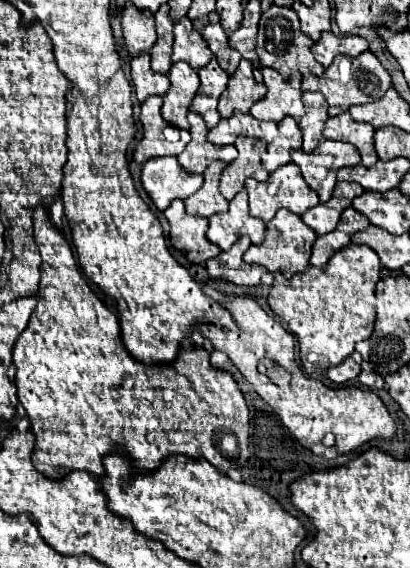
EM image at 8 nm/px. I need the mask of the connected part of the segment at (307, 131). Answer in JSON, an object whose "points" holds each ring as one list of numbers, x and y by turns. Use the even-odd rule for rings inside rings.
{"points":[[302,92,302,101,304,101,302,107,306,111,304,117,300,119,300,129,304,133,302,151,314,151,318,143,324,139,322,129,324,123,328,121,328,103,324,103,324,97,320,93]]}

